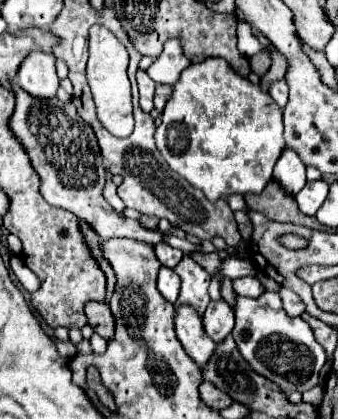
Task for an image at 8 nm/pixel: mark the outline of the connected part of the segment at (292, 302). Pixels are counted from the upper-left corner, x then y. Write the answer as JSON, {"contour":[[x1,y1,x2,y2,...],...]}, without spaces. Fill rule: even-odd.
{"contour":[[285,287,279,289,279,297,281,297,281,301,283,301,283,309,287,311,288,315,293,315,293,317,301,315,301,313,305,311,303,301,301,301,295,293,291,293,291,297,289,297,289,293,285,293,285,291,289,291,289,289,285,289],[285,295,287,295,287,297,285,297]]}

